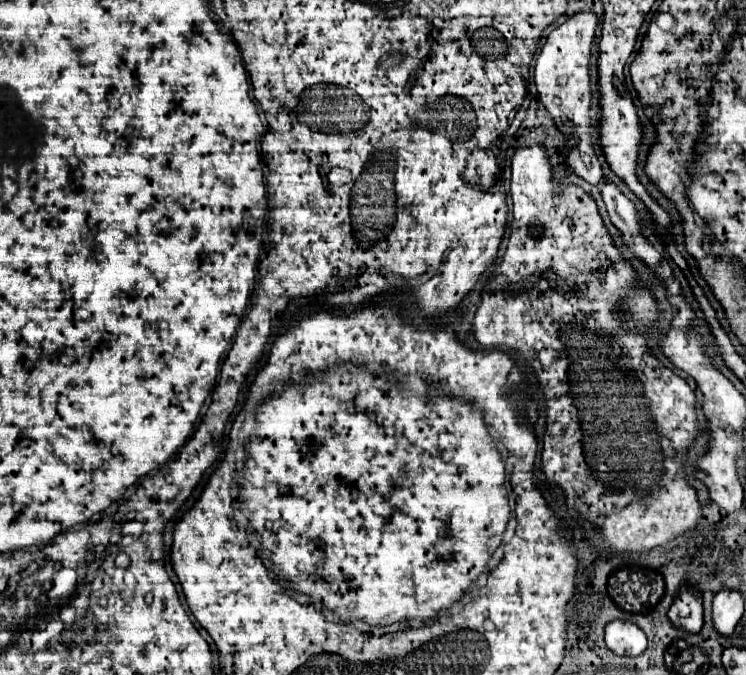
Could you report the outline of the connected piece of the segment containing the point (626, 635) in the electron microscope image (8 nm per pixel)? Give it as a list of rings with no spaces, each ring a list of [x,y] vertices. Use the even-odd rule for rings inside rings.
[[[615,619],[605,627],[605,643],[617,655],[635,657],[645,651],[647,637],[635,623]]]

